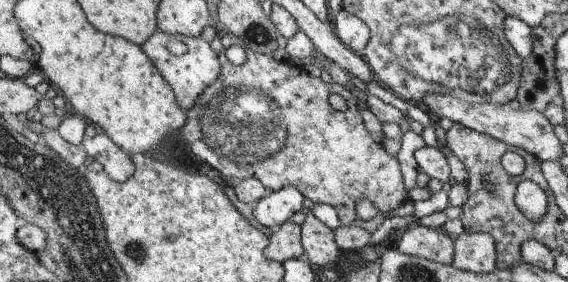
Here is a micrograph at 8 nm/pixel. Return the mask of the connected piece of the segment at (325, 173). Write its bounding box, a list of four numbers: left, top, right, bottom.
[184,33,409,234]

